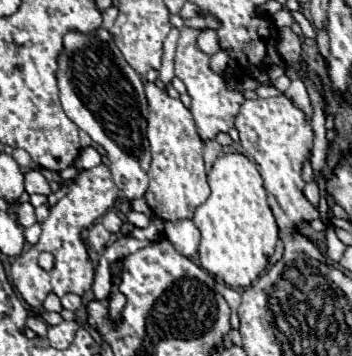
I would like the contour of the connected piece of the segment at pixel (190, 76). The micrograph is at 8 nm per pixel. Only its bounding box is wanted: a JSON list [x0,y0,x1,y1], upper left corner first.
[174,26,244,142]

